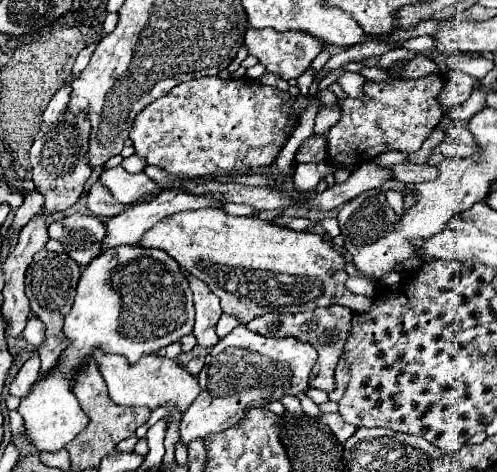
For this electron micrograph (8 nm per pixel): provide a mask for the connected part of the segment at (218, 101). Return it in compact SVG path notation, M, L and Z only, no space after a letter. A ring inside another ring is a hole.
M210 76L184 82L136 116L130 128L130 140L134 142L136 156L170 174L186 178L268 166L274 164L278 152L286 144L292 122L296 122L300 112L310 104L308 98L298 96L294 118L290 118L280 110L288 98L288 92L262 86L250 78L222 80Z

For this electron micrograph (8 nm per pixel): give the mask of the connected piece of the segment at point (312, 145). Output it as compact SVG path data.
M313 134L302 143L296 155L296 163L320 162L326 159L327 144L322 136Z

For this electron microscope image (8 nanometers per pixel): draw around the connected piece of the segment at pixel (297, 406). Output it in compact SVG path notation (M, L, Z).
M292 395L283 396L280 399L280 401L283 403L288 412L294 413L295 416L304 415L300 401L295 396Z

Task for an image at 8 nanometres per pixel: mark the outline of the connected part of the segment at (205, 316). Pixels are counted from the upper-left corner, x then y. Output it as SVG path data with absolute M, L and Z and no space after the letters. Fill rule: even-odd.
M188 276L188 280L194 292L194 306L196 306L196 324L192 334L196 336L200 348L212 348L218 344L216 324L222 316L220 298L216 298L202 280L196 280L194 276Z

